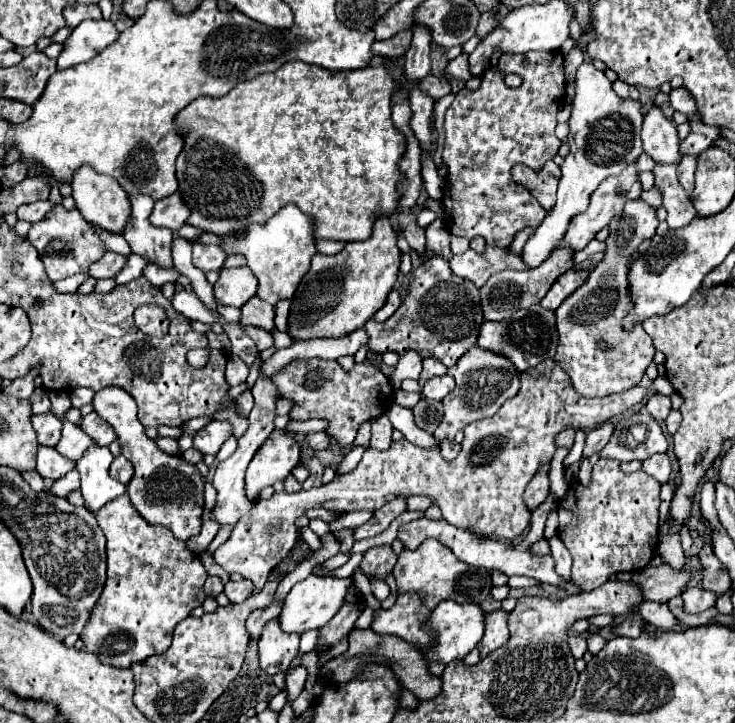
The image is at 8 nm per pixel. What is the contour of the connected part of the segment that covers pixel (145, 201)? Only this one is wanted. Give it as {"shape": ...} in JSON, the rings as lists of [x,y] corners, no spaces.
{"shape":[[[129,194],[131,202],[131,218],[123,230],[123,238],[131,246],[133,254],[145,256],[153,264],[163,268],[173,268],[171,258],[171,242],[173,232],[165,228],[155,228],[149,222],[149,214],[153,210],[153,198],[145,194]]]}

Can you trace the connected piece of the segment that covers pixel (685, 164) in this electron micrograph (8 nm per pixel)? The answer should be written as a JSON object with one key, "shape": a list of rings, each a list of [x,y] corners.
{"shape":[[[693,154],[683,156],[679,166],[677,166],[679,182],[681,182],[681,186],[685,188],[687,194],[693,192],[693,172],[695,172],[695,168],[697,168],[697,156],[693,156]]]}

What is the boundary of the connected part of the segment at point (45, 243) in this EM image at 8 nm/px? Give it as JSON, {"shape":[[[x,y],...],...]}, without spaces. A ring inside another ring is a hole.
{"shape":[[[55,206],[41,222],[31,226],[27,238],[41,254],[41,260],[51,280],[63,280],[67,276],[87,272],[89,266],[107,252],[105,242],[95,234],[93,224],[87,222],[77,208],[65,210],[63,206]]]}

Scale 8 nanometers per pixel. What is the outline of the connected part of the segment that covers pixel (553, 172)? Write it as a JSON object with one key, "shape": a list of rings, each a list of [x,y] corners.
{"shape":[[[547,162],[545,168],[537,174],[527,170],[527,166],[517,164],[513,168],[513,178],[515,182],[529,186],[529,190],[533,190],[533,196],[539,198],[539,204],[545,210],[551,210],[555,206],[555,192],[557,192],[557,184],[561,178],[561,168],[555,162]]]}

